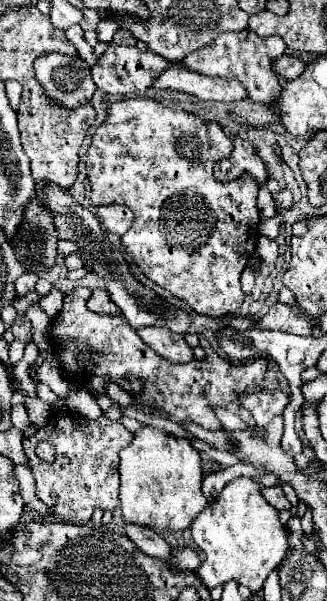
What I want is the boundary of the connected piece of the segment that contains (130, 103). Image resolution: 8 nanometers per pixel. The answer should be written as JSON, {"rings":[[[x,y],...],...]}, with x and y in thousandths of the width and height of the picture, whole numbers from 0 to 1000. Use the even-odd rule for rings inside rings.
{"rings":[[[394,163],[394,166],[370,166],[352,170],[333,183],[327,200],[291,216],[284,236],[260,256],[260,276],[266,276],[266,300],[278,306],[278,336],[291,343],[315,343],[315,339],[382,339],[407,349],[413,366],[407,376],[370,393],[370,403],[382,409],[382,416],[401,423],[401,429],[419,436],[419,443],[486,476],[511,479],[529,493],[566,499],[596,519],[609,522],[639,522],[639,526],[688,526],[719,519],[743,499],[749,499],[749,486],[737,483],[737,453],[755,443],[761,429],[780,419],[786,409],[786,376],[792,376],[792,349],[786,349],[786,306],[774,303],[768,293],[737,293],[713,303],[670,303],[651,296],[651,276],[676,266],[706,260],[713,253],[713,236],[700,233],[700,226],[676,216],[676,210],[664,210],[657,203],[627,203],[615,196],[602,196],[596,190],[560,186],[560,183],[517,183],[505,176],[492,176],[486,170],[462,166],[462,163]]]}

